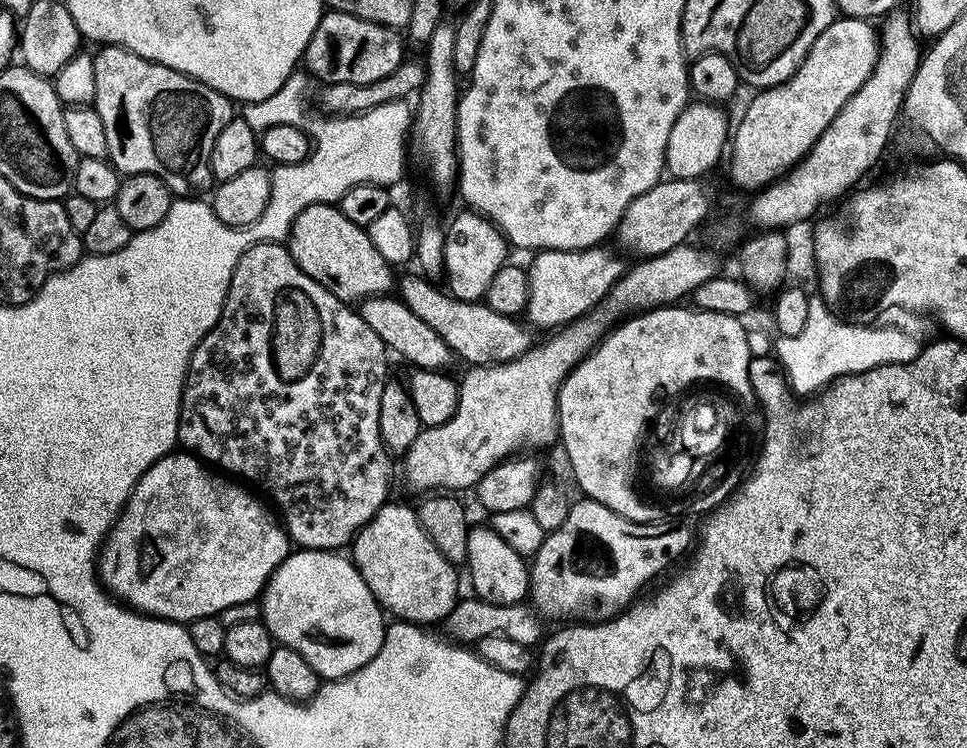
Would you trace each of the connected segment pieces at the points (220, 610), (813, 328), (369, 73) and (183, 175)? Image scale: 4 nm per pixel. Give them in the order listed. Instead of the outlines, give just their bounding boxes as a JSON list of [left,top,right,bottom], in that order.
[[98,455,290,626],[786,306,922,393],[303,10,406,84],[94,46,234,198]]

